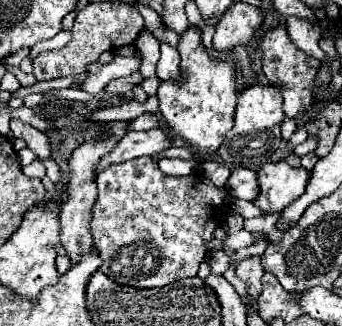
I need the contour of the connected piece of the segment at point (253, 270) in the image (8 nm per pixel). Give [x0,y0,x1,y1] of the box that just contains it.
[235,255,263,305]

